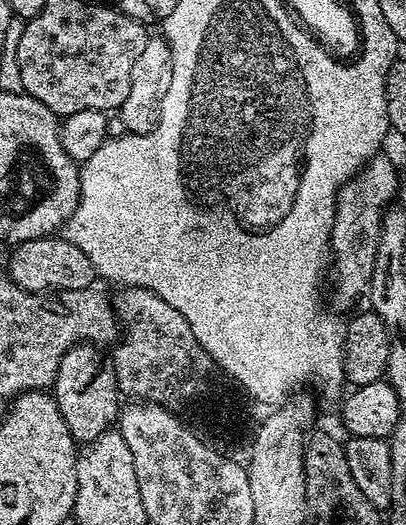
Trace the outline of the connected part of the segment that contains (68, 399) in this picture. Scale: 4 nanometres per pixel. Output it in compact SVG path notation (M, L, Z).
M89 343L74 345L60 359L58 374L52 386L52 396L60 407L60 415L64 415L64 423L68 423L68 431L72 431L72 439L76 443L95 441L100 434L107 432L117 422L120 412L120 394L116 383L114 362L106 357L101 348Z

